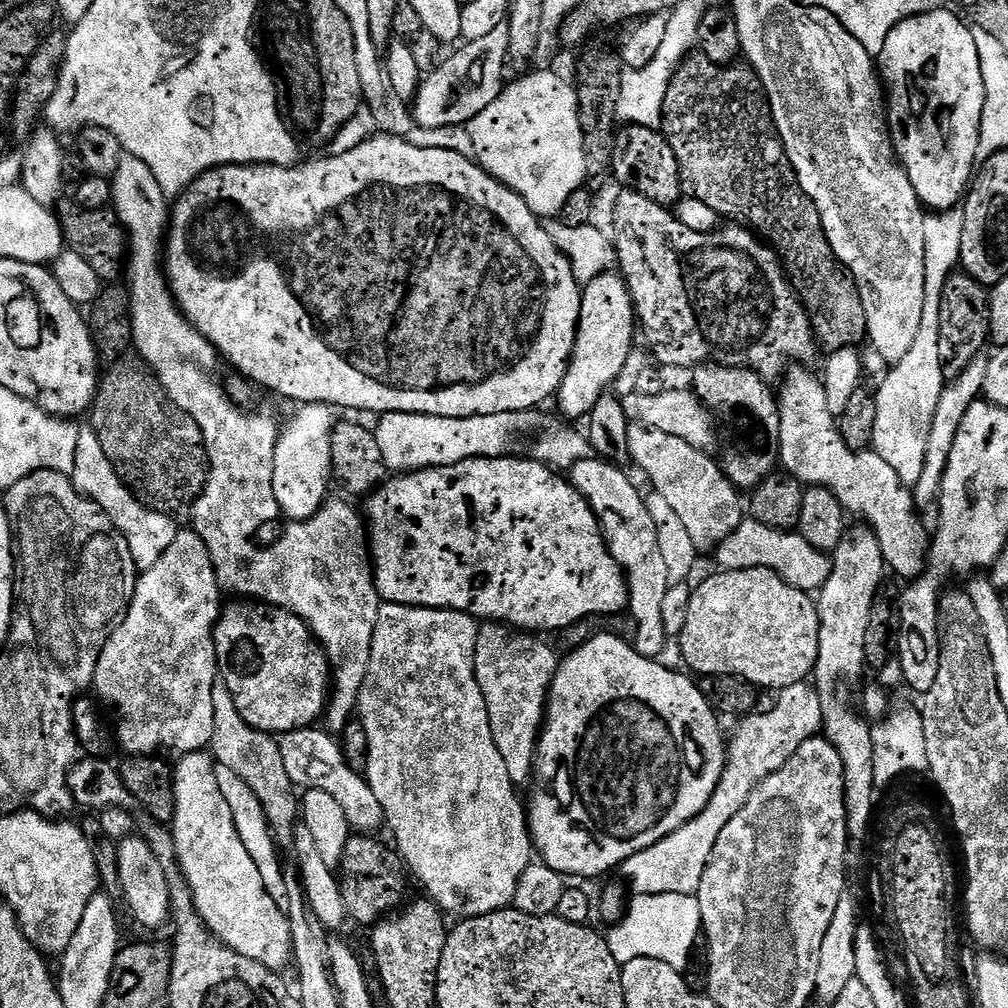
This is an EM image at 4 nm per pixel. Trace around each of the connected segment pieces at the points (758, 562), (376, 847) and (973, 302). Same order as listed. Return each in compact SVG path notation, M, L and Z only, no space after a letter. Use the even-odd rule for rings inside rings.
M751 518L741 520L734 534L730 534L722 543L716 545L714 555L720 563L717 565L723 571L751 568L774 570L787 584L809 594L819 593L826 578L830 578L832 569L831 559L814 546L810 546L810 542L806 542L806 538L802 538L799 531L771 528Z
M368 834L349 835L346 848L342 850L342 858L338 865L338 879L340 882L340 893L344 903L345 913L352 916L360 924L372 926L381 918L397 911L405 903L404 895L408 892L408 884L404 881L406 877L406 865L399 855L391 847L379 844L376 838Z
M957 270L950 278L946 278L946 286L942 286L942 302L938 310L938 358L944 367L945 381L951 382L954 378L958 378L958 374L962 374L962 370L966 370L966 366L970 366L970 362L985 351L984 343L987 345L990 340L989 299L989 289L963 270Z

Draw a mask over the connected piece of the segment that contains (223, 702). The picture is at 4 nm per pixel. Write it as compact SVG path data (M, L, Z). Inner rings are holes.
M217 678L212 683L214 729L211 734L209 751L217 764L227 766L242 782L250 787L260 808L271 837L277 847L291 849L295 843L295 829L300 818L300 802L295 796L294 785L282 763L279 741L271 734L259 731L241 718L234 706L233 696L226 687L226 682Z

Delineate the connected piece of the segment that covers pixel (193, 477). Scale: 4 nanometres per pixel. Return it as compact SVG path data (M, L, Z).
M121 358L107 365L108 373L98 380L96 397L90 409L90 427L98 438L106 458L116 467L120 481L131 490L133 496L151 508L153 512L177 514L191 509L208 481L208 456L204 452L202 430L190 414L186 414L166 394L156 381L147 364L139 358Z

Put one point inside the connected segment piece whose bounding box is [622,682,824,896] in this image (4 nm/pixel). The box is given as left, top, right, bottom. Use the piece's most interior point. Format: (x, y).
(764, 741)

